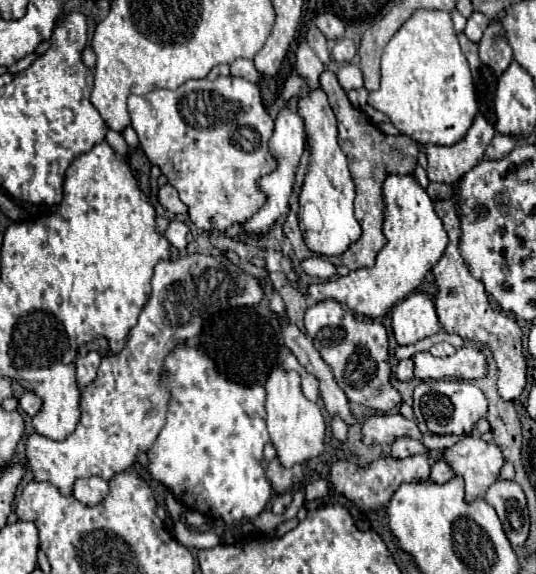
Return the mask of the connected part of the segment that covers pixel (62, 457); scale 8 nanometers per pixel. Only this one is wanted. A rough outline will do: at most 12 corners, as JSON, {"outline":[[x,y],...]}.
{"outline":[[226,257],[160,261],[122,353],[106,355],[62,443],[26,437],[34,481],[72,495],[148,453],[172,347],[262,281]]}

